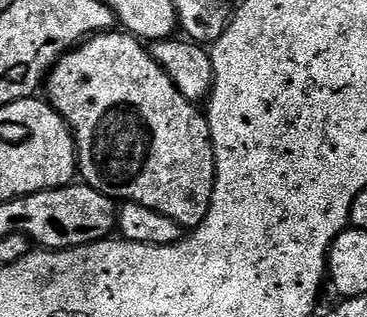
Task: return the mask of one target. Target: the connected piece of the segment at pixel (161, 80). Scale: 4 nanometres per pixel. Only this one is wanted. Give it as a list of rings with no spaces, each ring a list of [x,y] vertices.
[[[127,32],[92,35],[91,38],[87,38],[85,42],[81,42],[79,46],[74,47],[57,60],[56,67],[52,69],[52,73],[46,79],[47,90],[47,101],[52,103],[53,108],[64,117],[66,124],[72,130],[72,139],[76,141],[78,174],[83,185],[102,192],[107,198],[111,198],[117,203],[142,204],[162,216],[170,216],[170,220],[174,220],[181,228],[195,228],[204,223],[206,212],[210,212],[214,180],[216,179],[216,157],[205,111],[197,103],[186,100],[186,96],[182,96],[182,92],[178,92],[178,88],[174,88],[174,80],[170,80],[170,76],[166,76],[166,72],[162,72],[162,68],[153,60],[149,47],[141,39],[134,38]]]

